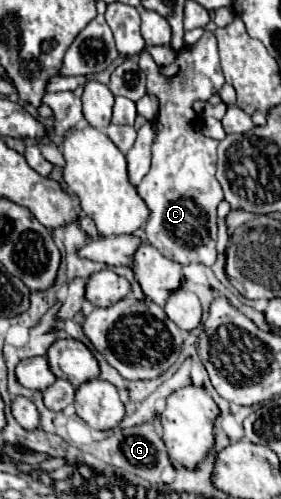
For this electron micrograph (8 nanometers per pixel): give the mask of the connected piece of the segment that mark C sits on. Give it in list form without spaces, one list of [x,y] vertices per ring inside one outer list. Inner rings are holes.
[[[205,30],[193,46],[185,46],[177,52],[173,64],[159,66],[149,52],[141,52],[139,66],[147,74],[147,94],[159,98],[151,170],[137,186],[139,196],[149,208],[149,218],[145,222],[147,240],[165,258],[179,264],[199,262],[213,266],[217,260],[217,206],[223,200],[223,190],[215,178],[219,142],[203,134],[203,122],[193,104],[209,100],[225,84],[217,40]]]

